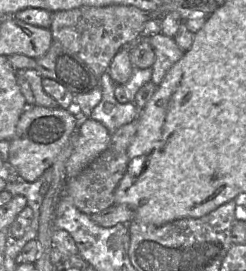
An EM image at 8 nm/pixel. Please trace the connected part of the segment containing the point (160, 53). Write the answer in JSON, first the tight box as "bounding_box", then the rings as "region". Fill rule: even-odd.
{"bounding_box":[138,32,186,85],"region":[[[161,32],[138,40],[147,40],[155,53],[155,62],[152,69],[151,82],[160,85],[171,67],[178,62],[186,51],[183,51],[174,38],[163,35]]]}

